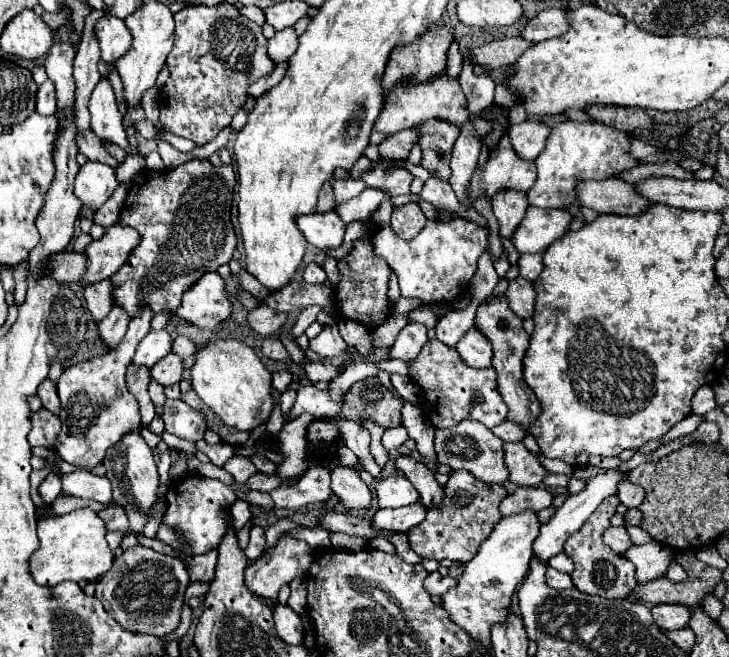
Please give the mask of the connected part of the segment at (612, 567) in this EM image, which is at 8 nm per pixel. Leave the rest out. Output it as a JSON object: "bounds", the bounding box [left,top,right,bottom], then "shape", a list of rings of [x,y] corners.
{"bounds":[564,496,636,598],"shape":[[[608,496],[584,522],[584,526],[578,532],[574,532],[564,544],[564,552],[574,560],[574,572],[572,572],[574,586],[584,594],[604,596],[604,598],[626,598],[636,588],[634,564],[630,564],[624,556],[616,556],[614,552],[610,552],[610,548],[602,544],[602,530],[606,530],[606,524],[610,524],[610,518],[618,504],[620,504],[618,496]]]}

